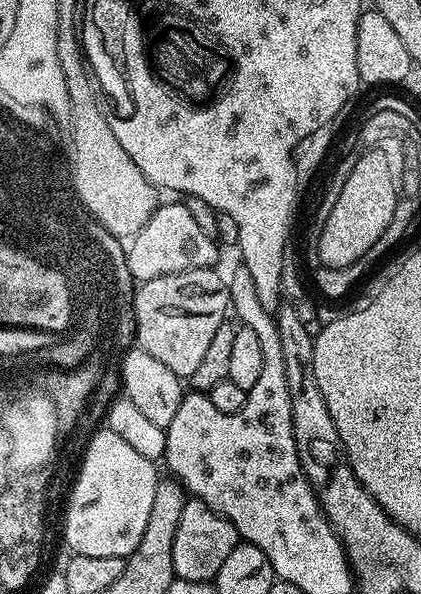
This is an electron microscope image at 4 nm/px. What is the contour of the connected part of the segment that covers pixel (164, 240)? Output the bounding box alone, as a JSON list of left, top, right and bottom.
[127,201,218,283]

